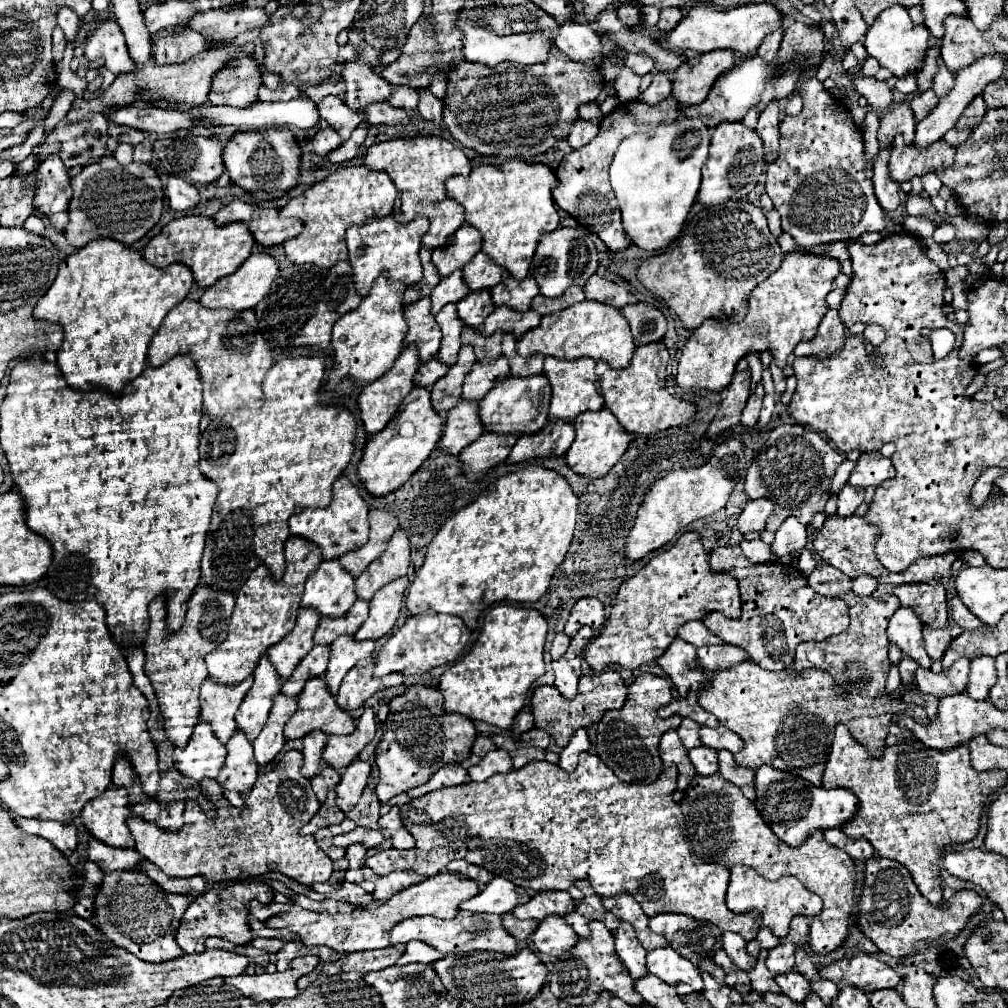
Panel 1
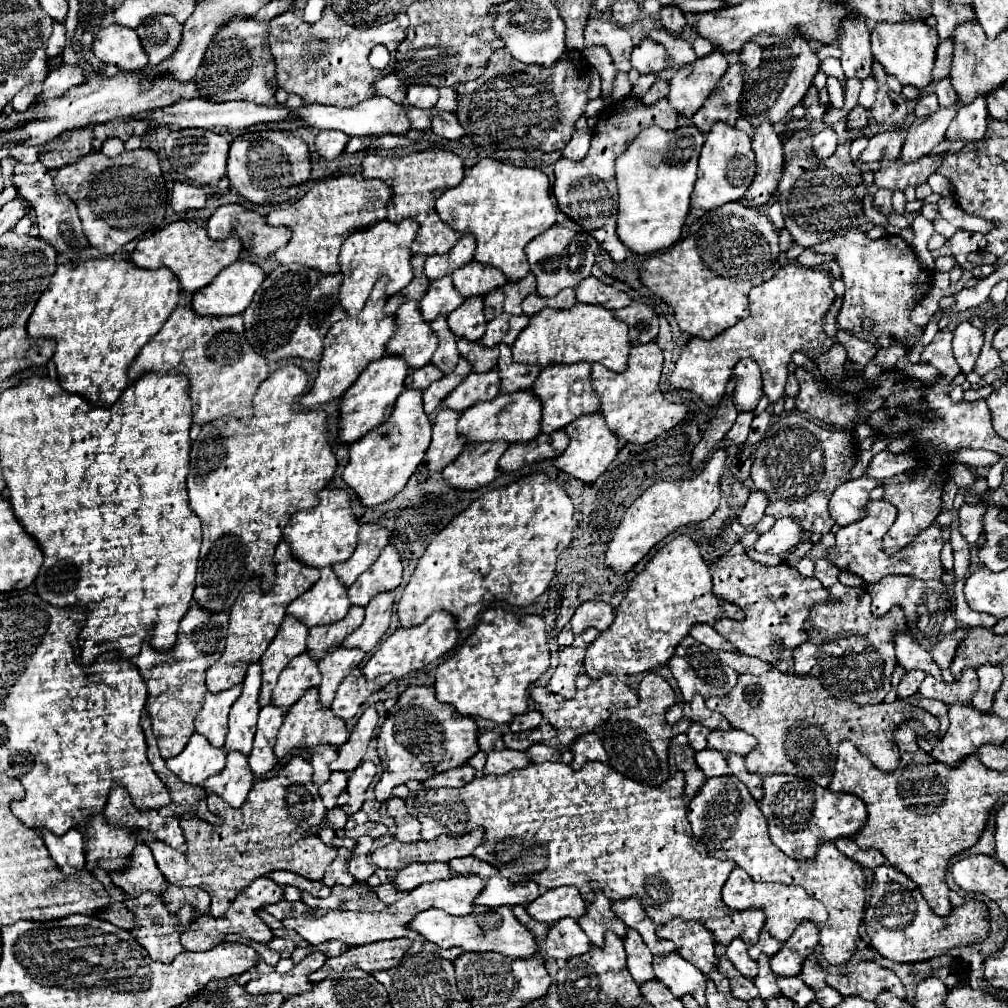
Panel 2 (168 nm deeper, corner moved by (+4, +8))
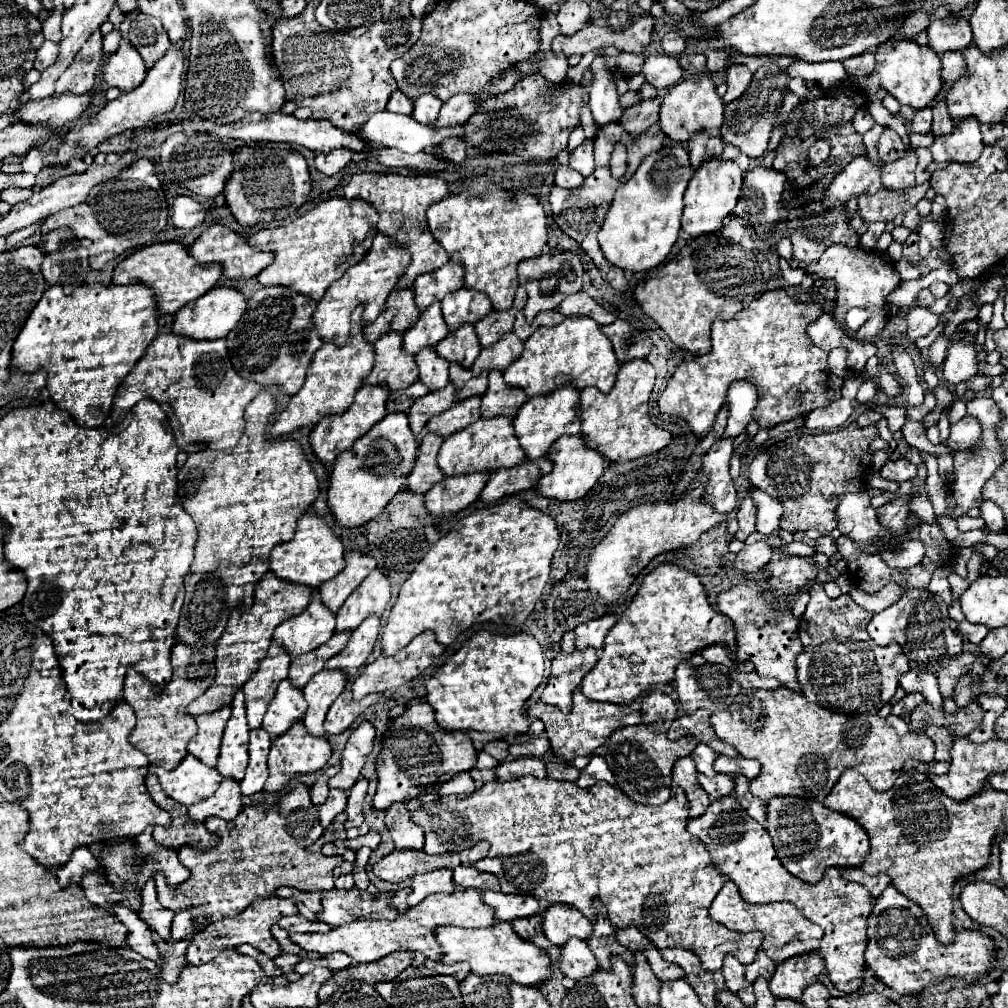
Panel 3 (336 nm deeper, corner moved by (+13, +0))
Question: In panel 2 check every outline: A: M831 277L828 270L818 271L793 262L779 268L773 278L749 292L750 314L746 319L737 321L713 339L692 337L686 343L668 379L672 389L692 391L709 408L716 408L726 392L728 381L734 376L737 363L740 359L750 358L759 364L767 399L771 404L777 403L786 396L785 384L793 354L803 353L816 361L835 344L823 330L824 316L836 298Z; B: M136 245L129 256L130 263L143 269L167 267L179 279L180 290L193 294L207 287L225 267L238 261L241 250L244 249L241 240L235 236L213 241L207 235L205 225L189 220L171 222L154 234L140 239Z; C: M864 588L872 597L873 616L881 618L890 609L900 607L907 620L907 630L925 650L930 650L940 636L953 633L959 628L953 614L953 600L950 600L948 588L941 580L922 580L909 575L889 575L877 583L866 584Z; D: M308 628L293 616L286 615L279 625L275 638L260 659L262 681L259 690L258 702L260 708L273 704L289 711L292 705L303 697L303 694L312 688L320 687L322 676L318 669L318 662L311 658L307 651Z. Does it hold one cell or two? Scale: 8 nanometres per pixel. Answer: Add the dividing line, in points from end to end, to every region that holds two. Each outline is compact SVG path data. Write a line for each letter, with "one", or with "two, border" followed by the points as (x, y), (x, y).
A: one
B: one
C: one
D: two, border (305, 652), (301, 652), (296, 656), (278, 675), (271, 691), (271, 703)

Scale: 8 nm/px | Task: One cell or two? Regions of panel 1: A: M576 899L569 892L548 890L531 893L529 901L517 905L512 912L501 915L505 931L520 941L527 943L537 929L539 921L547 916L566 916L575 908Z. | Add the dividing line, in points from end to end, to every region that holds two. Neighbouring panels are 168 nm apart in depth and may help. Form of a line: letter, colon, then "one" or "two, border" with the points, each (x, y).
A: two, border (511, 912), (521, 919), (533, 918), (538, 921)

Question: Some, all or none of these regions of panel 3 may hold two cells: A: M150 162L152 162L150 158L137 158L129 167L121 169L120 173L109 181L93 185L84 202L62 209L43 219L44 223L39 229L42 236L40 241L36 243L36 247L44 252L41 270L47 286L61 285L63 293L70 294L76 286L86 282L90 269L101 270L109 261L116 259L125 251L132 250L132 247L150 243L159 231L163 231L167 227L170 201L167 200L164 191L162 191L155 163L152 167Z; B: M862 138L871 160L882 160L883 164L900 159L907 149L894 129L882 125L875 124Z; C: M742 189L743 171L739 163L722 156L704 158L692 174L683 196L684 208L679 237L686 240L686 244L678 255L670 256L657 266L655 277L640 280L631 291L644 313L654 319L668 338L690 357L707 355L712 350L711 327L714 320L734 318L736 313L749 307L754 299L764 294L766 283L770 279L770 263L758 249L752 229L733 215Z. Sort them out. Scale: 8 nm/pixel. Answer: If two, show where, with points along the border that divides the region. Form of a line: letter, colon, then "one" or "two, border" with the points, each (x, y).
A: two, border (42, 234), (60, 226), (66, 226), (87, 250), (89, 254), (88, 266), (90, 268)
B: two, border (884, 127), (876, 143), (879, 159)
C: two, border (732, 215), (729, 215), (722, 222), (718, 230), (700, 233), (686, 242)

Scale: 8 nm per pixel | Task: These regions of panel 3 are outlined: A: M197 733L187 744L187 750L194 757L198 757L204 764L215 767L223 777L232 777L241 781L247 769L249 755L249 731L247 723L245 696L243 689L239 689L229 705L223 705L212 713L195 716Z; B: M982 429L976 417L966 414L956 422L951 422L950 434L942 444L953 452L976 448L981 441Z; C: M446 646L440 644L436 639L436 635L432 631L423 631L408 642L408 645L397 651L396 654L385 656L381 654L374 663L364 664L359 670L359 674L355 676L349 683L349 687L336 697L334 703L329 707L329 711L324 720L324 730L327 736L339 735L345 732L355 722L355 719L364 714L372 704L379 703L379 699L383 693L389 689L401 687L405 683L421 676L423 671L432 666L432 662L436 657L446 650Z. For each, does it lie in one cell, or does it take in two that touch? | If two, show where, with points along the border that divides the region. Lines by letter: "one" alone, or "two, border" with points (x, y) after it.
A: two, border (229, 705), (230, 714), (222, 732), (215, 767)
B: one
C: two, border (349, 686), (351, 693), (357, 699), (372, 692), (382, 693)

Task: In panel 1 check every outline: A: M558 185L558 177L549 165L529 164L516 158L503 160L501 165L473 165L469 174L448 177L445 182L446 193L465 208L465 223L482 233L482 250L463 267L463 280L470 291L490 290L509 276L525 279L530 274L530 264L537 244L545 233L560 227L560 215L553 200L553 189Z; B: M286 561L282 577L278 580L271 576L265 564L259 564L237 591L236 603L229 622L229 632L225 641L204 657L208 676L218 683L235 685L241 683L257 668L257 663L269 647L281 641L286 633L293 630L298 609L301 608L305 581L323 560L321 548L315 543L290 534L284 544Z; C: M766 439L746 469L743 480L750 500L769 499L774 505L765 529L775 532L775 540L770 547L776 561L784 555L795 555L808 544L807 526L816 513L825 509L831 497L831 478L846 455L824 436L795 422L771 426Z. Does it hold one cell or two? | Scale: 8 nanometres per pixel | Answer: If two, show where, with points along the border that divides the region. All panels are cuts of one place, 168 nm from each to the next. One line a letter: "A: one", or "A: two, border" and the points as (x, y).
A: two, border (481, 251), (503, 267), (510, 275)
B: one
C: two, border (806, 526), (794, 516), (789, 516), (776, 529), (776, 532)

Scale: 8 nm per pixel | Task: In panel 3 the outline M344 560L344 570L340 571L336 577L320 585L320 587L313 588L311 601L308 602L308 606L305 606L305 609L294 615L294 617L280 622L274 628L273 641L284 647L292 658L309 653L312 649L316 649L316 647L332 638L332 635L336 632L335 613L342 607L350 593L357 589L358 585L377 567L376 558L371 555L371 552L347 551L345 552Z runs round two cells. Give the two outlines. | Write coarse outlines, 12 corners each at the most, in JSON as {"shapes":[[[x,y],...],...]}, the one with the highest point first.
{"shapes":[[[347,551],[344,570],[317,587],[337,613],[377,567],[371,552]],[[313,588],[308,606],[274,628],[292,658],[330,640],[335,613]]]}

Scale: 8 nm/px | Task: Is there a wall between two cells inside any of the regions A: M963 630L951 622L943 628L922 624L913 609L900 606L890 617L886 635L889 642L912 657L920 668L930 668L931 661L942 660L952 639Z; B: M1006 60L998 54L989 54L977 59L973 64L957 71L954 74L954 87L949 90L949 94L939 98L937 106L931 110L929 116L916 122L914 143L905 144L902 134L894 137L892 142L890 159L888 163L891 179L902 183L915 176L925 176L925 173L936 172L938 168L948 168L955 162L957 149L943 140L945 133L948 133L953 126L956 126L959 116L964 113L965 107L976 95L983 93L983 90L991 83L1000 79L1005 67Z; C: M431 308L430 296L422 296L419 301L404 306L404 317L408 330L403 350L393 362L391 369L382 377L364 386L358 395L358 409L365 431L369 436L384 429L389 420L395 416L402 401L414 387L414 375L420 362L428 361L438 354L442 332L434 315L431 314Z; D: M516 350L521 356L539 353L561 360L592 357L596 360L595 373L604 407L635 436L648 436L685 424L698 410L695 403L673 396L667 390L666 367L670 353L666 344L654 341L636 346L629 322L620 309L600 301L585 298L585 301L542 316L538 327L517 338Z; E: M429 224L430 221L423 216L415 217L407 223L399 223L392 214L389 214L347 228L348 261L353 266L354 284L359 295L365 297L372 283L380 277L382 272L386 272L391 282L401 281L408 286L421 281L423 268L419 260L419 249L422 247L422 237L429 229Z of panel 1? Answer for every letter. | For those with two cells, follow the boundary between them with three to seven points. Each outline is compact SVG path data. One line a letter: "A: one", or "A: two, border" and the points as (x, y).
A: two, border (922, 624), (923, 646), (925, 652), (932, 659)
B: two, border (942, 138), (935, 140), (926, 147), (919, 147), (914, 141)
C: two, border (404, 346), (412, 343), (417, 348), (417, 355), (420, 361)
D: two, border (636, 346), (629, 362), (623, 367), (614, 368), (603, 359), (596, 360)
E: one

